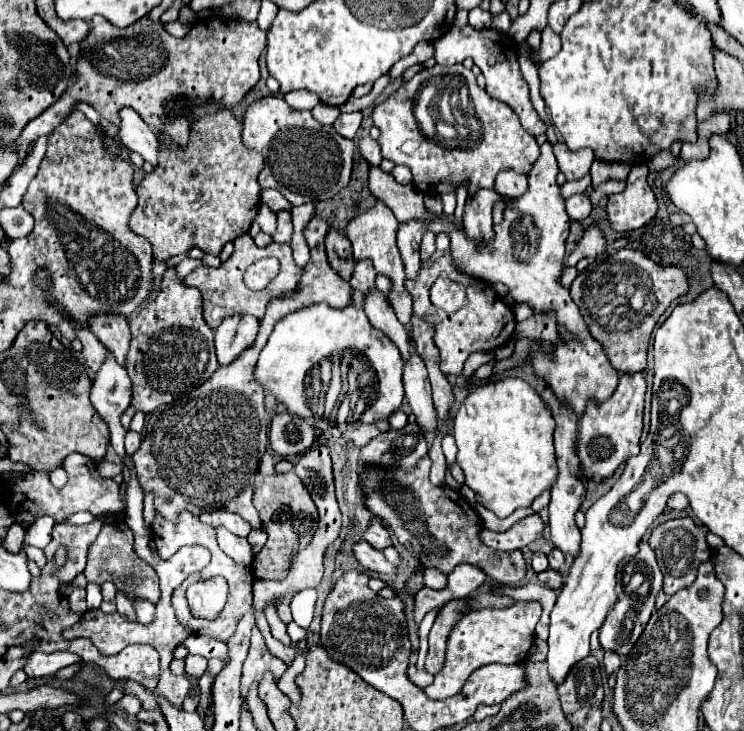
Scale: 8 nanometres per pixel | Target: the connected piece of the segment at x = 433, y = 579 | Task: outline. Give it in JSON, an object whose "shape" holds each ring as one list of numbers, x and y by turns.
{"shape":[[435,568,424,569,424,584,432,589,443,589,447,583,447,576]]}

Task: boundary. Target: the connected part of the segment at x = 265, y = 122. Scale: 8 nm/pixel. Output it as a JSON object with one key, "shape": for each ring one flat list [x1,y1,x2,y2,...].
{"shape":[[265,97,247,109,243,119,243,143,259,151,265,159,259,185,277,189,293,205,331,199,349,183,355,141,341,137,331,125,315,121,311,111,289,107,283,97]]}

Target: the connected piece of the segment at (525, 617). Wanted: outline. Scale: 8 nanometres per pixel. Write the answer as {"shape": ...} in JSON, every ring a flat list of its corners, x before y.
{"shape":[[535,601,517,602,509,609,481,609,463,617,451,631,447,641,447,657,441,673,435,675,435,681,425,687,427,697,447,699,457,695,463,689,463,683,469,679,471,671,499,663,503,665,518,664,525,661,529,647,535,639,535,625,541,617,541,605]]}

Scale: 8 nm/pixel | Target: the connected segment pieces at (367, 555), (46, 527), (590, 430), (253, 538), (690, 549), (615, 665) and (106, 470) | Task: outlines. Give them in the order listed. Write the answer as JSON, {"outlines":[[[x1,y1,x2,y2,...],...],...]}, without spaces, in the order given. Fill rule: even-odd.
{"outlines":[[[359,541,355,547,353,547,353,553,357,557,357,561,361,563,361,567,365,571,375,571,375,573,381,573,381,575,397,575,399,569,395,565,391,565,385,555,377,549,373,549,367,541]],[[39,517,35,523,27,527,24,543,43,549,52,539,53,528,57,525,51,517]],[[643,373,621,375,619,387,613,397,605,403,589,405,585,415,579,419,577,455,581,459,583,473,587,477,611,477,613,471,625,463,631,455,639,453,639,437,643,429,643,399,645,399,645,377]],[[253,529,253,531,247,535,247,539,249,539,249,543,253,545,255,553,259,553,261,547,265,545,265,541,267,541,267,533,265,533,263,529]],[[683,517,683,519,673,519,667,523,661,523,653,529,651,537,649,537,649,545,653,547,653,551,657,553,657,561,663,573,663,591,667,595,675,595,679,589,689,587,695,581,695,571,699,567,699,563,713,563,713,551,707,545,705,537,707,537,707,527,699,525,691,519,691,517]],[[605,651,603,665,605,665,605,671,607,671,607,673,615,673,615,671,619,669,619,661,621,661,619,653,615,653,615,651]],[[101,461,97,465,97,470,100,476,103,478,114,478,116,475,121,473,122,468,117,464,114,464,114,466,110,466,110,462]]]}

